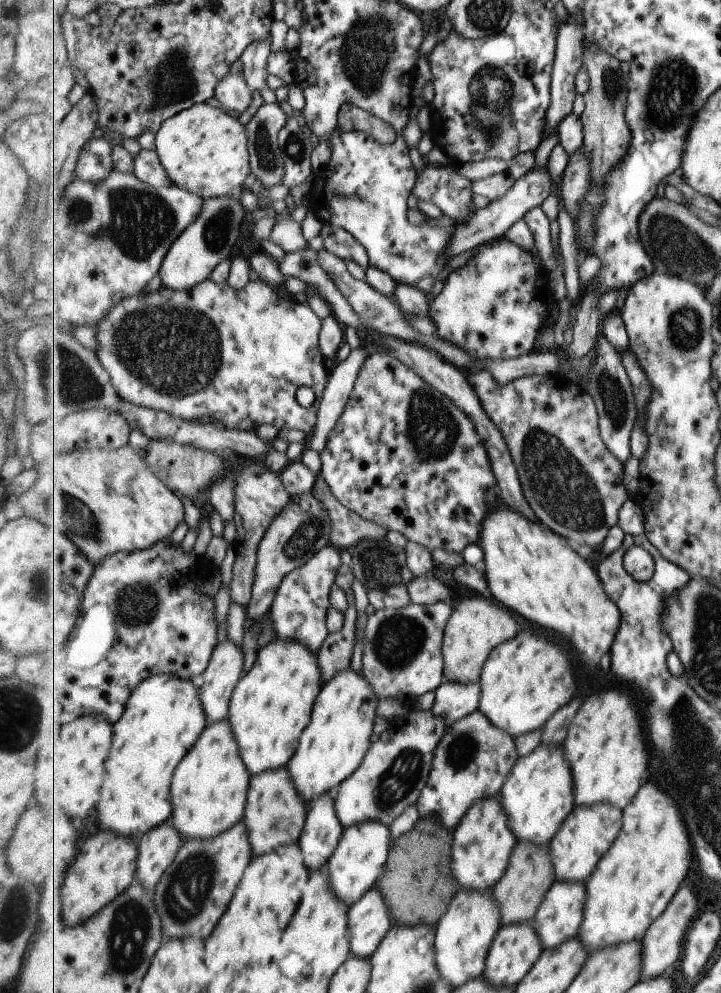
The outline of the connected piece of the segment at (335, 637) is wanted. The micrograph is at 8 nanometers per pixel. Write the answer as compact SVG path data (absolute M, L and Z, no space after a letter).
M349 606L344 615L343 630L331 632L318 652L324 684L335 678L339 672L345 672L351 668L351 658L353 658L353 648L355 648L355 632L357 632L355 630L355 626L357 626L355 606Z

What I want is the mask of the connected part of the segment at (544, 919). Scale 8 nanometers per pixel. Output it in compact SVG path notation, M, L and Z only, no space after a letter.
M556 880L553 887L546 894L546 899L539 907L533 922L535 930L543 942L545 951L559 948L567 940L575 938L583 924L584 912L587 904L587 886L583 882L559 882Z

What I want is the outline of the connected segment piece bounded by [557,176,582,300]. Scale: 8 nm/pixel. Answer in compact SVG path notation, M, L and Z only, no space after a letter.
M561 176L561 180L557 182L557 190L559 190L559 218L557 218L559 232L558 232L558 246L560 248L560 252L563 258L562 263L562 271L563 271L563 277L564 277L564 287L565 287L565 296L569 300L577 300L580 299L580 295L582 292L581 286L579 284L579 274L578 274L578 262L579 262L579 254L577 247L574 243L574 237L575 237L575 231L574 231L574 221L572 220L571 216L568 214L568 212L563 208L562 204L562 181L563 178Z

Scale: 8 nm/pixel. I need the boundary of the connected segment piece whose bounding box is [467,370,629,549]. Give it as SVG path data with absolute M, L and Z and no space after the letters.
M489 370L467 373L467 380L475 388L485 412L505 434L503 438L511 448L525 496L537 516L545 522L545 526L565 536L575 546L589 544L599 549L609 536L609 530L618 525L619 512L629 499L629 494L623 484L625 464L607 448L603 440L599 411L590 392L560 372L549 376L525 376L504 386L491 376Z

